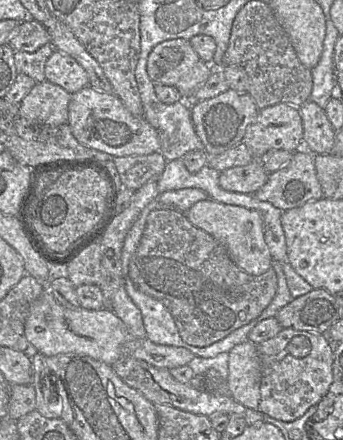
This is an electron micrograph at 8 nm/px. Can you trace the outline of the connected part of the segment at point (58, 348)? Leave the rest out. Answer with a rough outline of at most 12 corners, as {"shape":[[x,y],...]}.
{"shape":[[47,286],[25,337],[46,357],[170,370],[196,356],[133,336],[110,309],[66,308]]}

